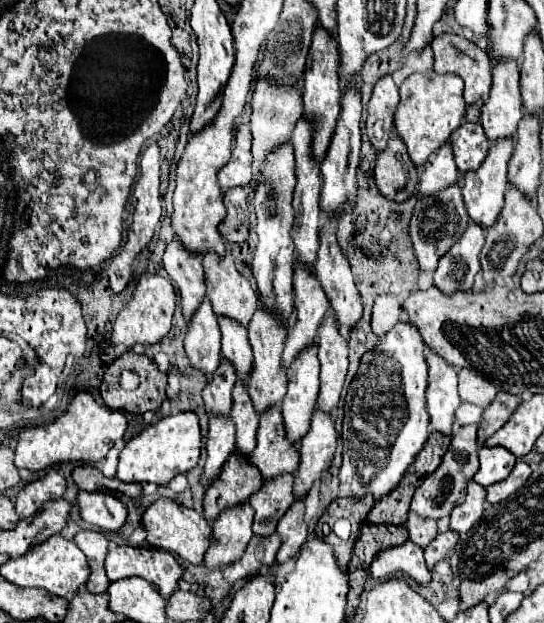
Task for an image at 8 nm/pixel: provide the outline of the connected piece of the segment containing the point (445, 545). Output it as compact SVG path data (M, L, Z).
M440 532L440 534L428 544L428 548L424 550L428 568L432 570L438 562L446 560L446 558L448 558L448 552L454 550L454 546L458 544L458 540L460 540L460 536L458 536L456 532Z

